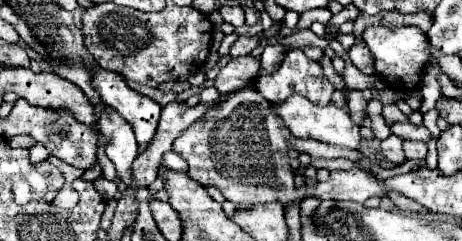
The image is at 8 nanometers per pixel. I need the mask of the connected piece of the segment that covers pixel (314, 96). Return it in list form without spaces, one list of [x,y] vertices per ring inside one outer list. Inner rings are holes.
[[[290,50],[282,62],[282,66],[278,68],[278,72],[274,74],[264,74],[256,80],[256,90],[268,100],[268,102],[284,102],[288,96],[292,94],[300,94],[306,96],[312,104],[316,106],[326,106],[330,104],[330,98],[334,94],[334,86],[328,82],[328,78],[324,76],[322,68],[318,62],[314,62],[312,58],[308,58],[302,50]]]

